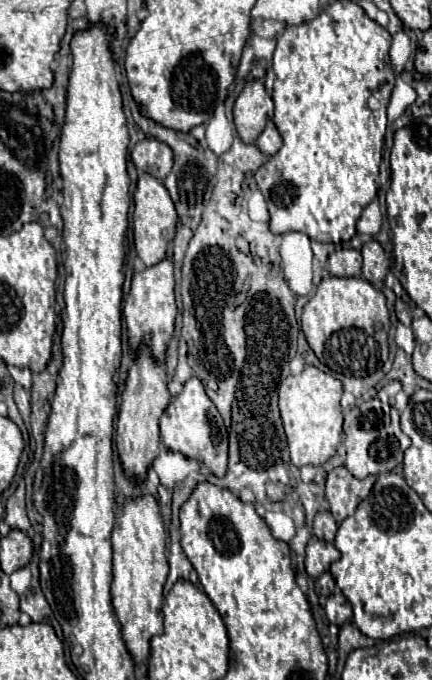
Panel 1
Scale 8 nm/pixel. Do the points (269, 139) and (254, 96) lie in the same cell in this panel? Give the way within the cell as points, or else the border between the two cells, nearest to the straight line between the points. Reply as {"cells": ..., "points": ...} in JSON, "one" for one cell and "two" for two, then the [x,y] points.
{"cells":"two","points":[[255,144],[257,137],[263,132],[265,125],[268,123],[268,120],[272,120]]}

